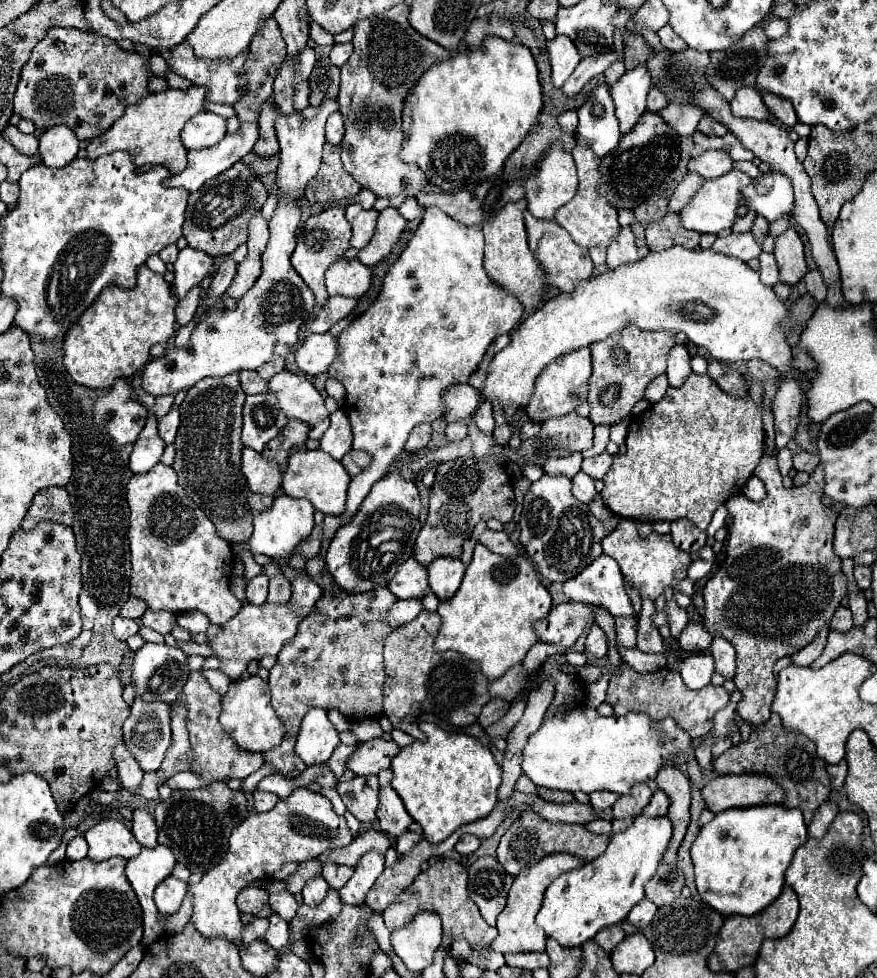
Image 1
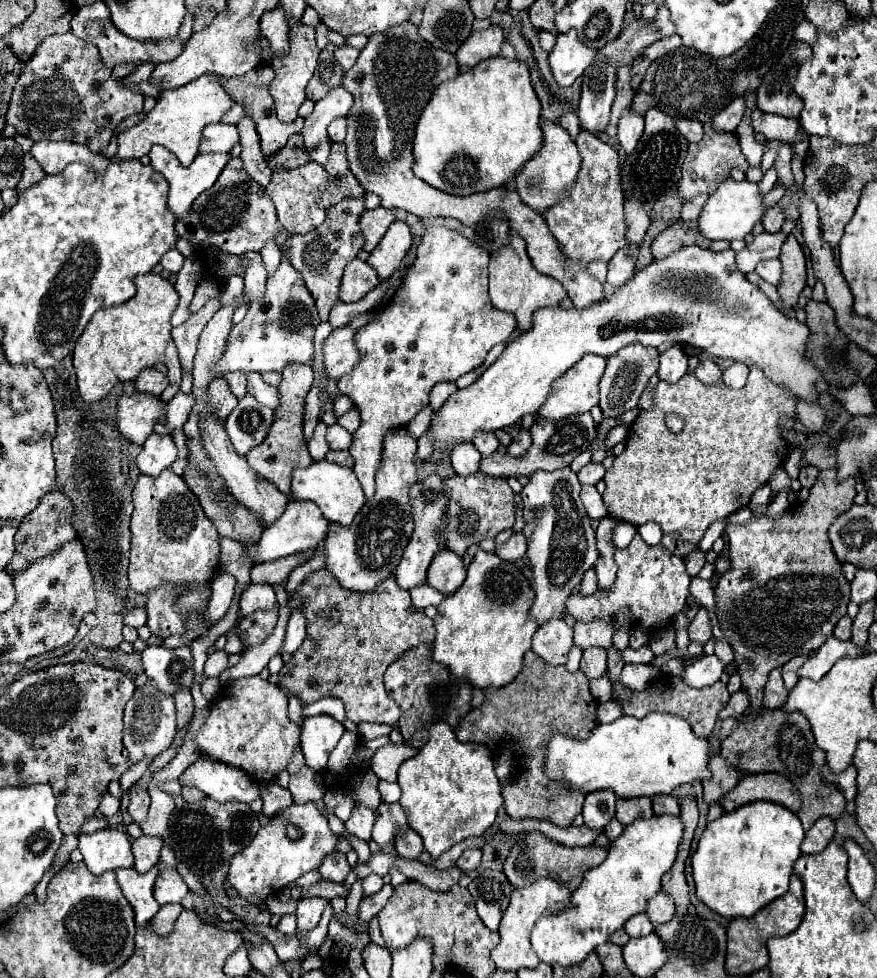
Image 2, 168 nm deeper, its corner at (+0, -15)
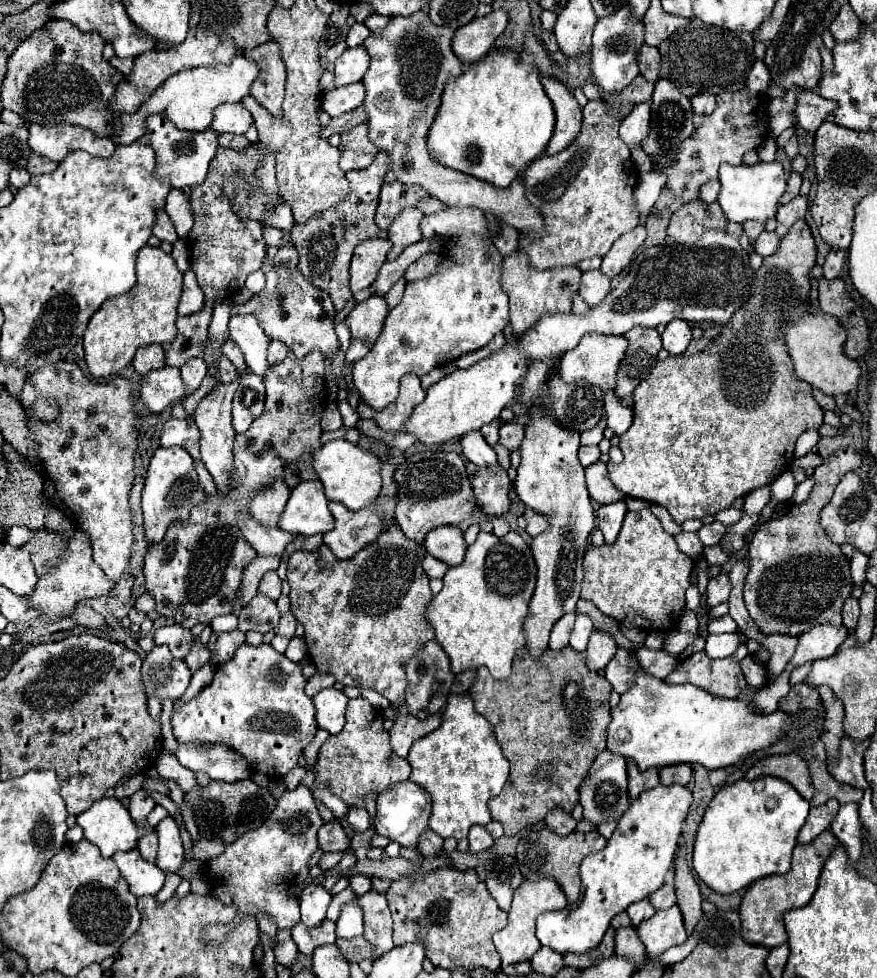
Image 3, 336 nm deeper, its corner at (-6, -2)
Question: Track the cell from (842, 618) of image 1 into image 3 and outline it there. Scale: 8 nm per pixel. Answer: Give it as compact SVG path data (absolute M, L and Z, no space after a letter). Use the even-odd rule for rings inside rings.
M848 597L848 599L844 601L844 609L842 609L844 627L846 627L848 631L852 631L852 629L856 627L856 623L858 623L858 617L860 617L860 605L858 605L858 601L856 601L854 597Z

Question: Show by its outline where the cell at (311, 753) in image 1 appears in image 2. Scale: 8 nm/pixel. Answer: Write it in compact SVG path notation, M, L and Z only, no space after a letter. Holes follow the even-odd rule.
M312 716L304 720L300 746L306 766L314 772L322 772L328 764L328 756L344 734L344 726L332 716Z

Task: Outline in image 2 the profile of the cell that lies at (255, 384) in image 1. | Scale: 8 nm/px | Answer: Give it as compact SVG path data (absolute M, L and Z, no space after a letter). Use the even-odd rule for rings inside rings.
M232 372L232 376L226 376L226 382L230 384L232 392L238 396L238 398L244 398L248 394L248 388L246 388L246 376L242 372Z

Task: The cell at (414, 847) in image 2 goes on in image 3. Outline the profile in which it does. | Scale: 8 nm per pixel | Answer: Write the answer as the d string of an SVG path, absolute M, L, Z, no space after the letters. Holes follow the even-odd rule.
M426 831L418 843L418 851L424 857L432 857L432 855L440 855L442 853L442 843L444 839L440 835L436 835L434 831Z

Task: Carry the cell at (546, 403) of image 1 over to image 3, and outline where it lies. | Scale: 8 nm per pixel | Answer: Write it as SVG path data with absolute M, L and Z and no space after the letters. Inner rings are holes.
M584 335L584 339L570 351L566 351L560 359L560 375L564 381L586 379L592 385L598 385L602 391L610 391L616 387L616 371L626 353L628 339L624 335Z

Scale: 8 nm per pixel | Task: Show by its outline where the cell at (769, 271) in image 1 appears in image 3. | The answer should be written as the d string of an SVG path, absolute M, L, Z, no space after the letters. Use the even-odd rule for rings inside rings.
M762 231L762 233L758 235L758 239L754 241L754 251L756 251L758 255L762 255L762 257L772 255L772 253L776 251L776 247L778 247L778 241L780 241L780 237L778 237L776 233Z

